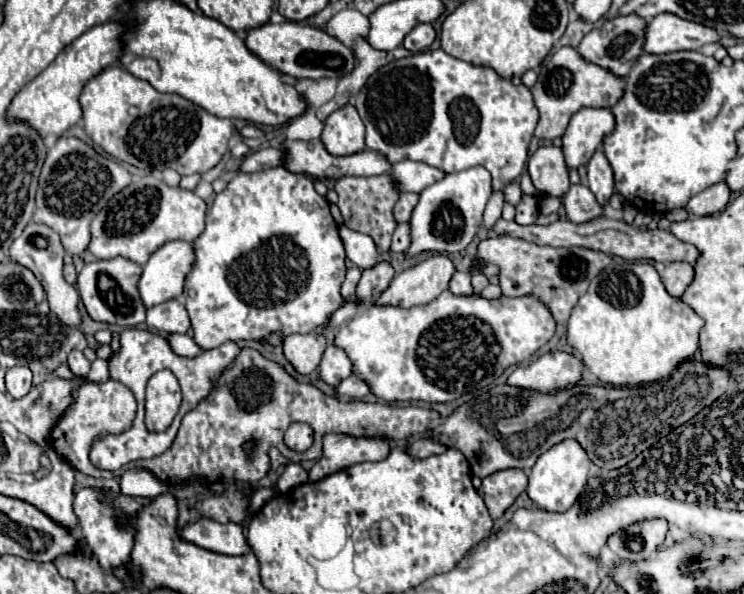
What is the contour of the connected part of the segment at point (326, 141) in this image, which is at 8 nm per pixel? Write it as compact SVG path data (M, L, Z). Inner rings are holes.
M346 104L344 108L332 112L324 122L320 140L324 148L334 156L350 156L366 150L364 124L356 108Z

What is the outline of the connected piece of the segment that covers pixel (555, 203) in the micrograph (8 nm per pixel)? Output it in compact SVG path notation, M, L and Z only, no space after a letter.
M542 196L542 198L538 200L538 204L540 204L540 212L542 212L542 214L550 214L550 212L556 212L556 210L558 210L560 200L558 200L558 198L550 198L550 196Z

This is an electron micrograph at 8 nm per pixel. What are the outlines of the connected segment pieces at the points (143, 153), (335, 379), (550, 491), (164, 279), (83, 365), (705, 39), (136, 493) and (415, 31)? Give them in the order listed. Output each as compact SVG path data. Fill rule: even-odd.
M114 64L94 76L80 94L80 104L84 110L84 128L86 134L102 146L110 156L128 162L132 166L138 166L142 170L164 170L172 168L178 174L196 174L196 172L208 172L218 164L222 154L228 150L228 140L234 132L234 126L226 118L216 118L208 114L204 108L192 104L190 100L178 96L178 94L164 94L154 90L146 80L140 80L132 76L126 68L118 68L120 64Z
M332 344L332 346L326 348L318 370L320 370L320 378L326 384L336 386L336 384L340 384L340 380L344 380L352 374L352 364L350 364L346 352Z
M564 440L556 446L552 446L548 452L544 452L528 478L528 496L530 500L536 504L536 508L546 510L546 512L566 512L580 496L580 492L586 486L586 474L590 468L590 460L586 456L586 452L580 448L580 444L576 444L576 440Z
M174 240L160 246L138 280L138 292L146 308L162 304L172 298L180 298L184 290L184 278L192 266L192 244Z
M72 350L70 356L68 356L68 366L70 366L70 370L72 370L76 376L86 378L92 364L90 364L90 360L88 360L80 350Z
M658 14L646 24L644 52L668 54L676 50L698 50L702 44L718 42L718 32L702 24L688 22L676 14Z
M128 470L121 476L120 490L124 496L152 498L152 496L168 490L168 486L162 484L148 470Z
M416 24L410 30L410 34L404 38L402 46L410 52L422 52L434 42L434 38L436 38L436 32L434 32L432 24Z

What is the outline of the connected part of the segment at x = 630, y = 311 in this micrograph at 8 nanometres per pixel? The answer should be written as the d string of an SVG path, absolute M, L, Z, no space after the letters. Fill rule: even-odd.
M620 260L620 262L614 262L614 264L610 264L608 268L604 268L604 270L590 282L588 292L586 292L584 296L580 296L578 304L574 306L574 310L572 310L572 314L570 314L568 332L566 332L566 334L568 334L568 344L570 344L570 346L574 348L574 352L582 358L582 362L586 364L586 368L588 368L592 374L596 374L602 384L612 384L612 386L620 388L620 386L638 386L638 384L650 384L650 382L664 380L664 378L668 378L682 362L692 360L694 354L698 352L698 332L700 332L702 326L704 326L704 320L702 320L692 308L688 308L688 304L684 304L684 302L678 300L678 298L668 296L664 284L662 284L662 280L660 280L660 276L658 276L658 272L654 270L652 264L648 264L648 262L626 262L626 260Z

